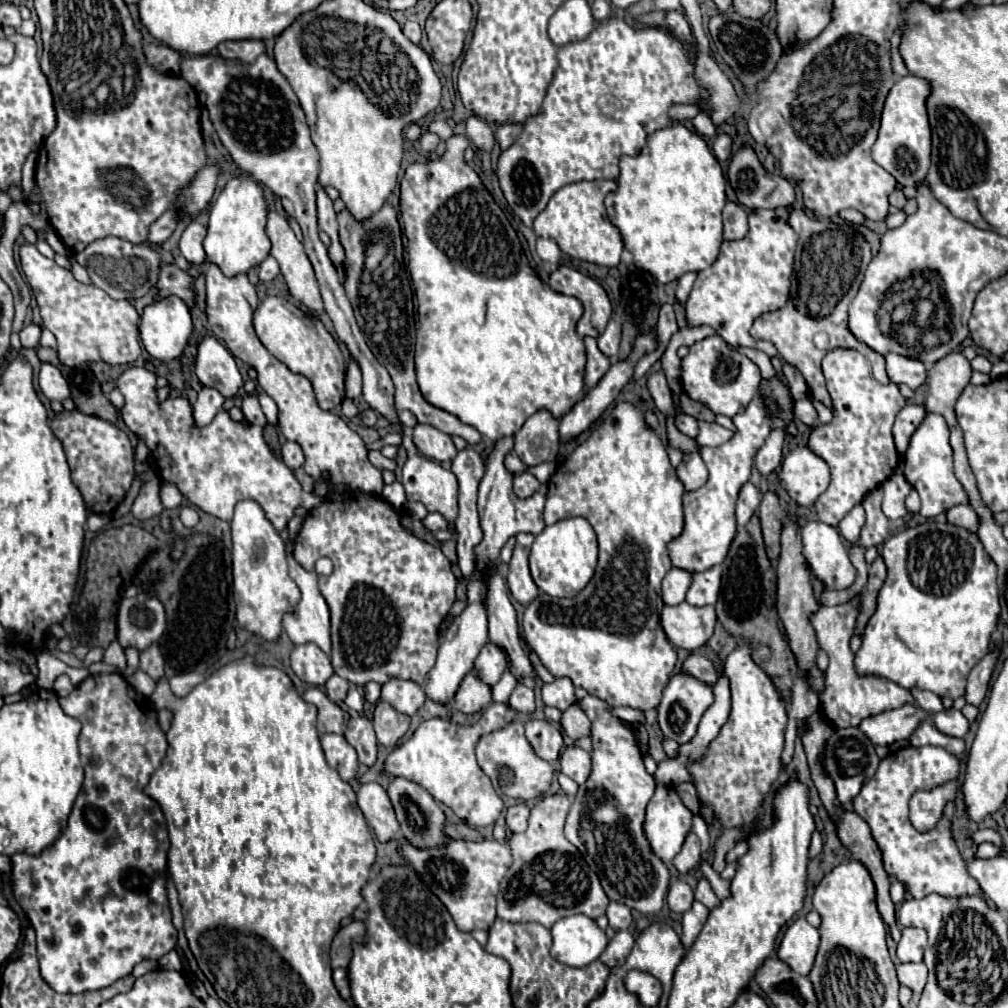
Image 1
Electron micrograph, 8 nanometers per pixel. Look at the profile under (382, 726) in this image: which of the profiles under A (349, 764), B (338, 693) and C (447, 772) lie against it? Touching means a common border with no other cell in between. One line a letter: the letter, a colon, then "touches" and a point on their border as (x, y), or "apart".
A: apart
B: apart
C: touches (398, 744)

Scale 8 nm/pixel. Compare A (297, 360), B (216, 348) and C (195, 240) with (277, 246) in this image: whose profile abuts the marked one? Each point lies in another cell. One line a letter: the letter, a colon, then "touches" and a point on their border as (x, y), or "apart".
A: touches (312, 313)
B: apart
C: apart

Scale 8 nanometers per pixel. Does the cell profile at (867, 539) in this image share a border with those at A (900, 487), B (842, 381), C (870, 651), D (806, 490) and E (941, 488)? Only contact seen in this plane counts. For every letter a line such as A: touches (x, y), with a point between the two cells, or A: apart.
A: touches (881, 505)
B: touches (870, 492)
C: touches (885, 539)
D: apart
E: apart

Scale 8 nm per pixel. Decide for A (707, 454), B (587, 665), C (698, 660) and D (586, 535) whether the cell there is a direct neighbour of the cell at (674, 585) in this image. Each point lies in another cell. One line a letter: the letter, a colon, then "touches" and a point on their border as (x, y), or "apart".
A: touches (683, 569)
B: touches (661, 585)
C: apart
D: apart

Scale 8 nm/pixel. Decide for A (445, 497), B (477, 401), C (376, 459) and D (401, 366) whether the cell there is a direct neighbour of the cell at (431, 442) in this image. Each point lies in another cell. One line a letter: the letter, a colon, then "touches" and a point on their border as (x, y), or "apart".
A: touches (421, 453)
B: apart
C: apart
D: touches (436, 428)

